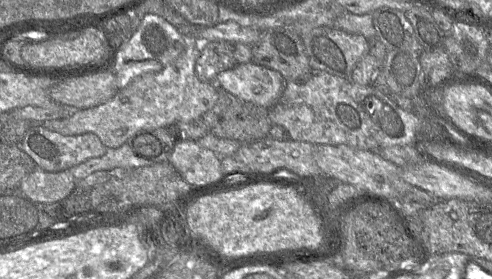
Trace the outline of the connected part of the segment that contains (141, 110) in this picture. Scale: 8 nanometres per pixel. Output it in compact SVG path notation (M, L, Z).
M184 40L185 48L174 62L136 77L100 105L80 109L65 118L46 120L43 125L63 135L94 133L109 149L121 146L140 129L175 125L202 117L217 102L219 89L215 81L204 81L195 71L196 61L207 41Z

